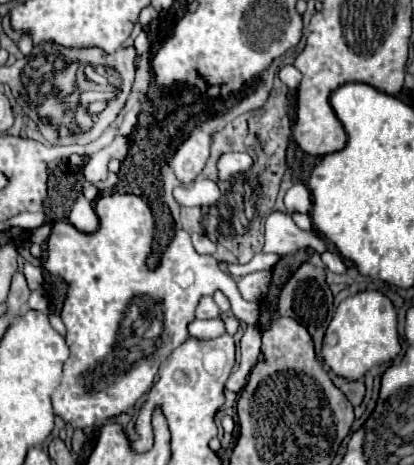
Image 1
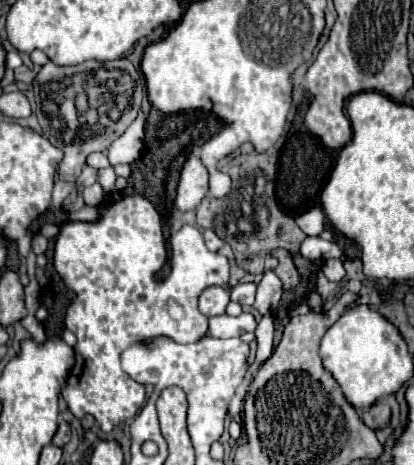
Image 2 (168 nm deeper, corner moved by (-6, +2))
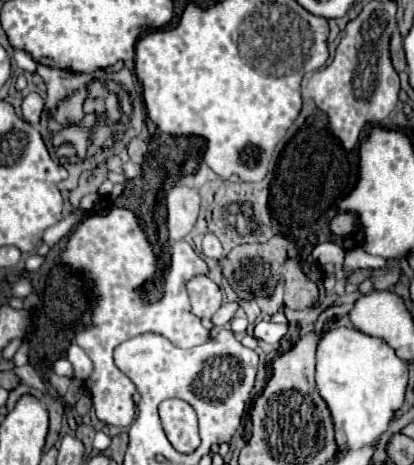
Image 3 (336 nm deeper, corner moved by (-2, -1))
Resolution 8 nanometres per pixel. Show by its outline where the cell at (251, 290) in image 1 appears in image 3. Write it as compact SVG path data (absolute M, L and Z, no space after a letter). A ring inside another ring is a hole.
M225 301L221 307L219 307L219 311L211 317L211 321L215 323L215 327L225 327L233 317L235 317L235 311L239 309L239 303L237 301Z

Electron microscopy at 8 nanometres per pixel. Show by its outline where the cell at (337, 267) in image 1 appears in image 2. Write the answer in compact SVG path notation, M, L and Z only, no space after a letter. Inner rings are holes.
M305 238L301 244L301 256L309 260L327 260L327 258L341 258L341 250L337 244L331 244L323 238Z

